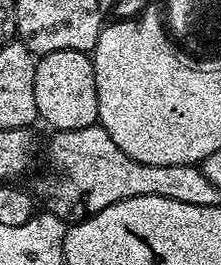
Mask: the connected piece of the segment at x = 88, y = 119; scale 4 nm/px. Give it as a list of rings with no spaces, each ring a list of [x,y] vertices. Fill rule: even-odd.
[[[61,50],[43,54],[34,63],[34,91],[38,118],[46,121],[51,131],[79,130],[98,122],[98,97],[96,96],[96,72],[94,59],[84,50]]]

